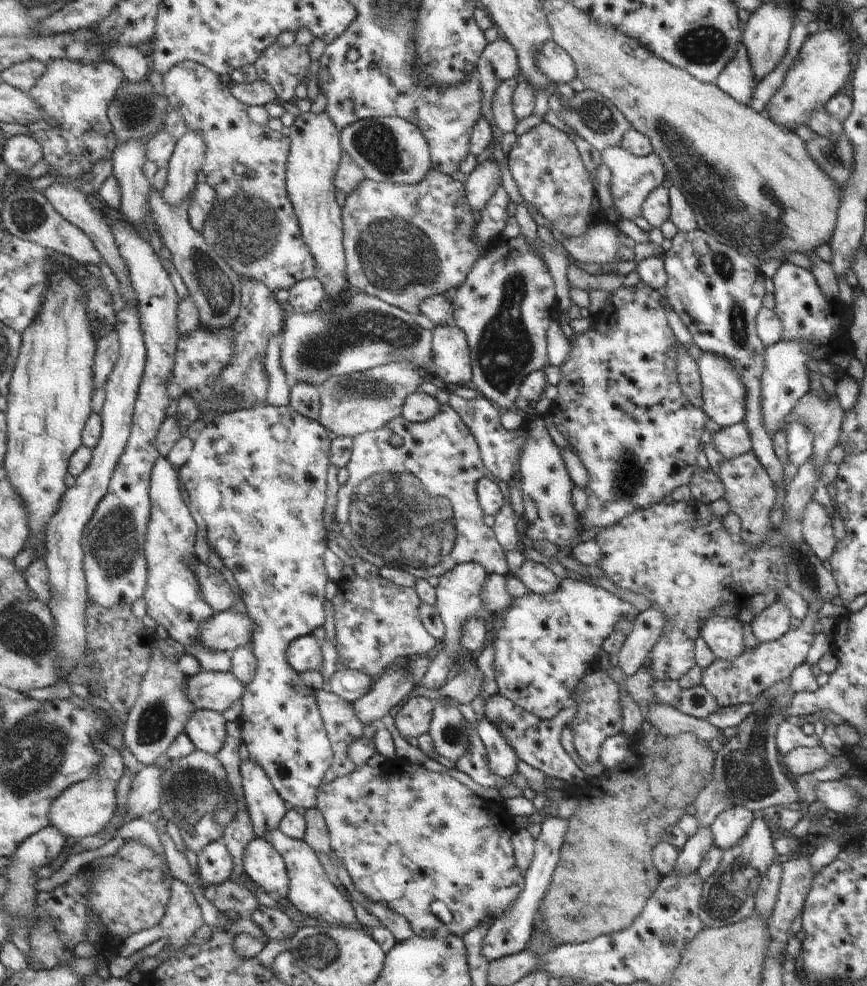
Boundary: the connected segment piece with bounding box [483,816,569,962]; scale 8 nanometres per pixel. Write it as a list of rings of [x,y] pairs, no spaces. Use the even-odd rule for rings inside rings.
[[[549,816],[541,826],[543,826],[543,834],[537,838],[535,860],[533,860],[533,864],[525,876],[525,888],[521,890],[521,896],[513,904],[509,904],[509,908],[505,912],[501,912],[501,916],[497,916],[489,934],[485,936],[483,952],[487,954],[489,962],[505,958],[505,956],[515,956],[523,950],[529,950],[529,940],[531,940],[531,934],[535,930],[535,920],[539,918],[539,910],[541,910],[543,900],[547,896],[547,890],[553,882],[553,874],[561,862],[561,852],[565,850],[565,834],[569,832],[569,820]]]

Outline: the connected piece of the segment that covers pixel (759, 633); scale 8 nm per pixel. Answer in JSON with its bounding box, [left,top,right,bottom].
[749,602,793,646]

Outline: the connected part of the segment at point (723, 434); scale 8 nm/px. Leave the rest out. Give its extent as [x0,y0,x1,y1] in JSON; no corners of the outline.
[713,422,751,458]

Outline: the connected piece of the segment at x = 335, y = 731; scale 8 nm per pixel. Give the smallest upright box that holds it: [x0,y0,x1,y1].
[317,690,367,780]

